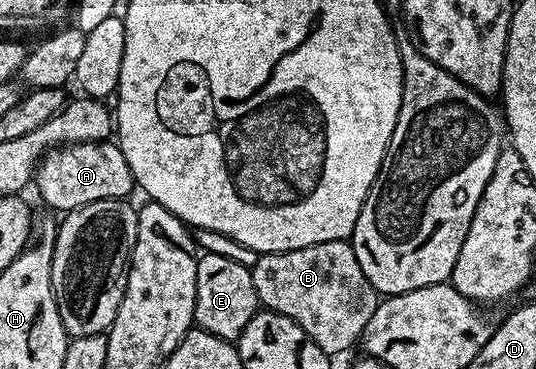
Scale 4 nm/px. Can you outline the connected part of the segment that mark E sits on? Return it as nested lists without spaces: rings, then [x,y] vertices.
[[[206,252],[198,256],[197,265],[193,312],[196,328],[207,331],[224,341],[237,342],[243,335],[243,327],[247,327],[247,323],[251,323],[253,316],[259,312],[252,268],[243,263],[235,263],[235,259]]]

